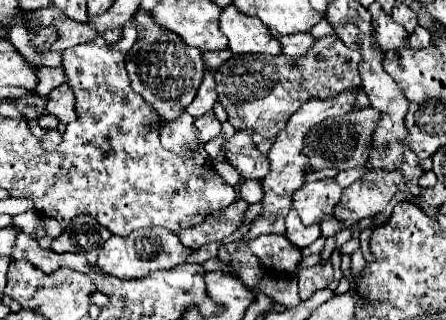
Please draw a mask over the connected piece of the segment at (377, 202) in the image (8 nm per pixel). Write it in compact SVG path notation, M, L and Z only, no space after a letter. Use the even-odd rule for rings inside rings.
M370 171L362 181L342 191L342 199L334 207L334 213L346 225L370 219L378 209L384 209L398 191L408 191L402 173Z

